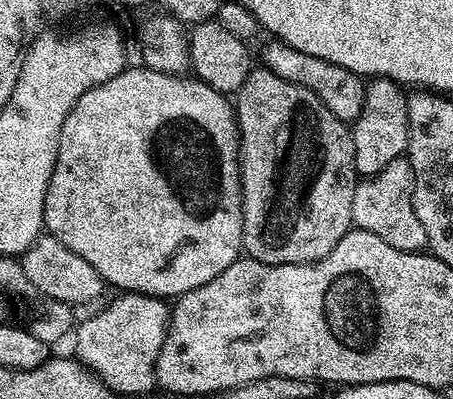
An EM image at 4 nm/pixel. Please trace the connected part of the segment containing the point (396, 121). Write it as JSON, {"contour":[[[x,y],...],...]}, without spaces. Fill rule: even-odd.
{"contour":[[[375,77],[366,85],[364,107],[352,123],[354,134],[354,158],[356,171],[363,178],[379,173],[392,159],[403,156],[410,140],[408,139],[407,94],[403,86],[389,77]]]}

